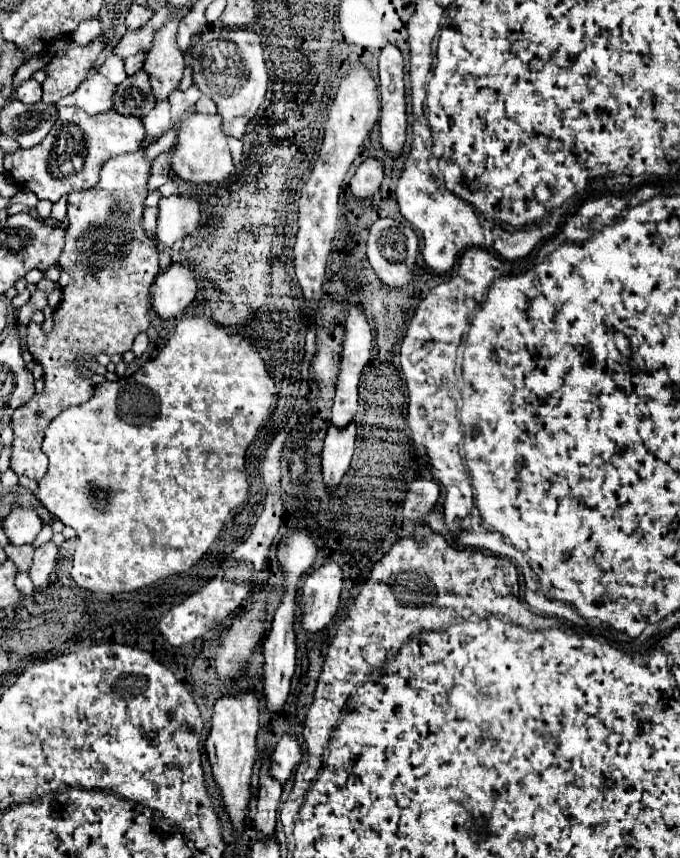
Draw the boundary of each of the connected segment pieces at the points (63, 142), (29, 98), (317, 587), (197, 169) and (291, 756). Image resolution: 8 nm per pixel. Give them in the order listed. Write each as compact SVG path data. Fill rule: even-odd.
M76 107L62 109L62 127L52 127L48 137L32 149L16 149L4 157L4 169L16 184L36 193L38 199L56 203L60 197L94 187L100 179L102 165L124 153L136 153L142 147L146 129L140 119L124 117L114 109L88 115Z
M30 79L18 87L16 97L18 97L18 101L24 101L24 103L36 103L42 97L42 85L38 81Z
M328 561L314 573L304 579L302 595L312 597L310 607L304 607L302 613L302 627L310 633L324 629L338 611L340 593L342 593L344 575L338 563Z
M218 111L213 115L192 113L178 127L176 145L170 151L170 167L172 173L182 181L192 181L196 184L212 183L212 181L220 183L232 177L240 167L240 163L244 161L244 147L246 141L234 135L226 135L222 131L222 117Z
M284 733L272 753L272 777L276 777L282 785L290 777L292 769L302 761L302 747L298 739L290 733Z

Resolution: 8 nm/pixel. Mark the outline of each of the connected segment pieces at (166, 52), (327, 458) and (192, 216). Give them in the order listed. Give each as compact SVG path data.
M182 15L166 23L154 37L152 49L144 63L144 71L150 77L152 95L156 101L168 99L168 95L180 85L184 75L184 55L176 45L176 29Z
M350 421L350 425L342 429L336 425L328 427L322 451L322 473L328 487L336 487L342 475L348 471L354 453L354 439L356 439L354 421Z
M170 195L158 203L156 239L164 247L172 247L178 239L190 235L200 225L198 201L188 195Z

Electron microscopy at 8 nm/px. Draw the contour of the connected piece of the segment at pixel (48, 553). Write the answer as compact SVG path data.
M44 543L34 551L34 559L28 571L34 583L34 589L40 589L42 585L48 583L48 577L56 565L56 559L58 559L58 547L54 543Z

